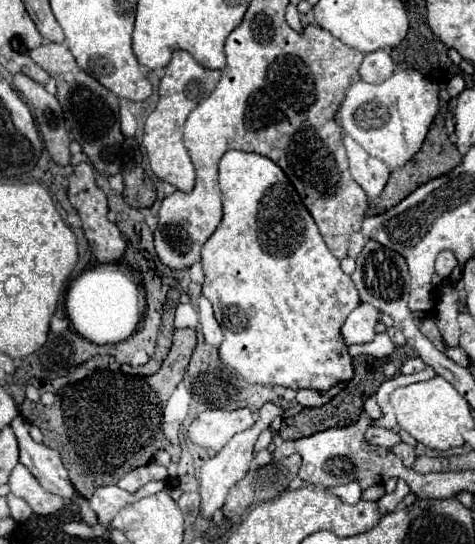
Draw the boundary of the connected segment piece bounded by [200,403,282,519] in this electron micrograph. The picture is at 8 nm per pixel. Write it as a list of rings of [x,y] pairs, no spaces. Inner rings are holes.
[[[266,403],[266,405],[260,409],[258,415],[260,415],[260,417],[258,417],[258,421],[254,423],[254,427],[250,427],[250,429],[246,429],[246,431],[234,435],[234,437],[228,441],[228,445],[226,445],[222,451],[218,451],[218,455],[210,457],[210,459],[202,465],[202,469],[200,469],[200,497],[202,497],[200,515],[202,515],[204,519],[212,519],[214,513],[216,513],[218,509],[222,509],[228,491],[248,473],[250,463],[252,463],[252,457],[254,457],[254,455],[252,455],[252,449],[254,449],[254,443],[256,443],[258,435],[272,423],[274,417],[282,415],[282,409],[280,409],[278,405],[274,405],[274,403]]]

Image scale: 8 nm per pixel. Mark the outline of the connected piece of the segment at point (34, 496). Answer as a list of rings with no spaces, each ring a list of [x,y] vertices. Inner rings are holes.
[[[16,465],[10,473],[8,479],[10,491],[18,497],[22,497],[36,515],[52,515],[56,511],[60,511],[64,507],[64,499],[58,495],[48,493],[38,481],[36,477],[32,477],[32,473],[24,467],[24,465]]]

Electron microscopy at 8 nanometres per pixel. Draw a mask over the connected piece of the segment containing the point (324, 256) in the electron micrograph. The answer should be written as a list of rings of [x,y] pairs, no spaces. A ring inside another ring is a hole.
[[[232,149],[220,159],[220,189],[224,217],[212,237],[204,243],[200,261],[206,277],[202,295],[210,299],[224,333],[220,359],[236,369],[248,383],[314,389],[320,395],[338,381],[348,383],[354,371],[340,327],[360,305],[358,289],[326,247],[318,225],[300,201],[294,185],[272,159]]]

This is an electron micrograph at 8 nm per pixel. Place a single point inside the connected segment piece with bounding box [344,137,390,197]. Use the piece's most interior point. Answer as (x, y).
(371, 174)

